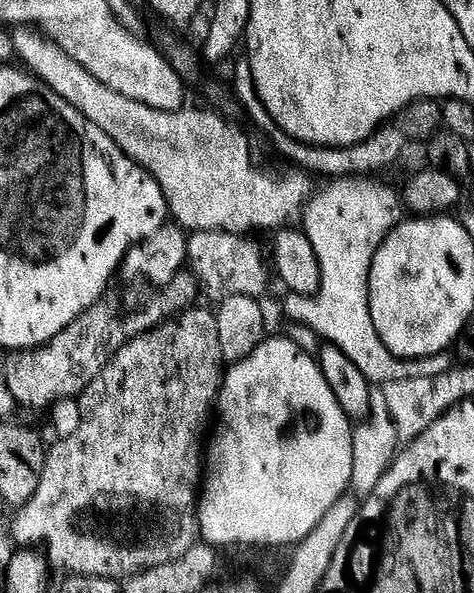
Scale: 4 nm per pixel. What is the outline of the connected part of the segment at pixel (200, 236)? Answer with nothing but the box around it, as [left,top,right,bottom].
[187,229,269,303]

